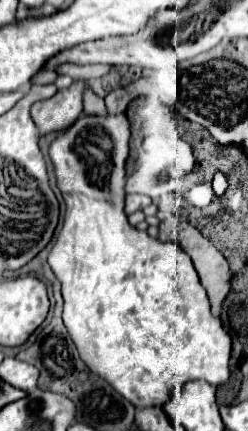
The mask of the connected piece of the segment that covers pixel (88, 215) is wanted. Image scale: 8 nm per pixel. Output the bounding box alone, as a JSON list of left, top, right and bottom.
[48,113,232,409]

